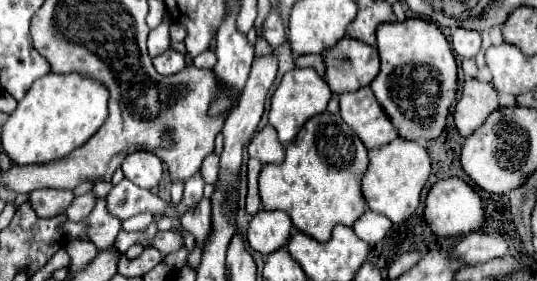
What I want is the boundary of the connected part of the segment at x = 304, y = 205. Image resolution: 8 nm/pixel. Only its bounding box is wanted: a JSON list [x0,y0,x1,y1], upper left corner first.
[258,112,366,242]

